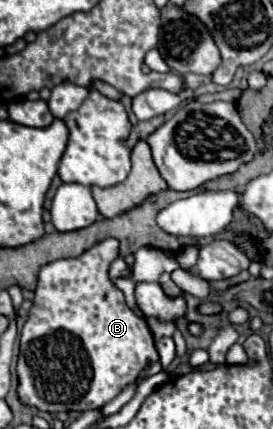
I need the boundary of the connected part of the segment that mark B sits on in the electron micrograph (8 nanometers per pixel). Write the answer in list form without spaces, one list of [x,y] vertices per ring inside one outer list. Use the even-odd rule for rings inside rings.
[[[107,238],[79,258],[55,260],[41,268],[33,308],[21,332],[17,394],[23,404],[35,406],[43,412],[97,410],[111,402],[127,384],[135,382],[143,368],[159,360],[147,320],[127,308],[123,292],[117,290],[107,276],[111,260],[117,258],[117,250],[119,242],[115,238]]]

